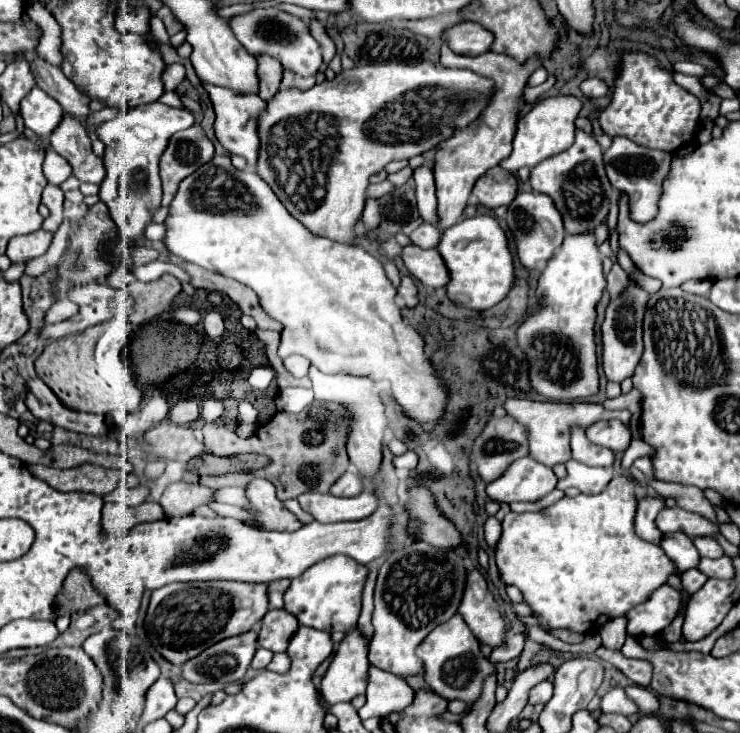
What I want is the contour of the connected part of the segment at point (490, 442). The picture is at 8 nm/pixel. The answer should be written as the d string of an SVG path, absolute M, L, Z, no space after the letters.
M511 416L491 418L473 444L471 462L485 482L497 480L509 464L529 456L529 432Z

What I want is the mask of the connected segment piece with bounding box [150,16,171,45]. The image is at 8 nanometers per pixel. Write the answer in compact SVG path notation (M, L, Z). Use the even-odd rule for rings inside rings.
M152 16L150 19L150 28L152 34L158 38L162 43L170 44L170 36L168 35L166 28L160 18Z

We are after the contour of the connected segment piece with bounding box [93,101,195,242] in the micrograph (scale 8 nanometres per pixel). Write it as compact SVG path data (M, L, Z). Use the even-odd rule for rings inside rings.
M160 101L135 106L125 114L93 126L99 140L107 144L105 148L105 168L107 176L101 182L99 198L107 204L121 236L125 240L139 240L145 228L151 224L153 212L161 206L161 178L159 178L159 158L167 148L169 138L195 124L191 112L183 108L165 106Z

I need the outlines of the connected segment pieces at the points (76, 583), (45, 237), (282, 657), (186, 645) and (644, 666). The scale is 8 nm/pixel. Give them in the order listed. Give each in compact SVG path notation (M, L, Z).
M77 568L65 578L63 588L57 594L57 616L79 612L97 604L103 604L103 598L93 590L85 572Z
M37 230L33 234L17 236L9 240L7 256L11 264L27 264L29 260L43 256L49 250L51 240L53 240L53 232L47 232L47 230Z
M276 653L274 654L273 659L269 663L269 665L267 666L267 670L283 674L283 672L287 672L287 670L289 670L289 666L291 666L291 658L287 656L287 653Z
M233 580L209 582L173 582L153 590L145 630L157 648L171 664L181 666L199 656L211 644L249 632L269 610L267 584L245 584Z
M599 646L595 650L595 656L613 664L615 668L619 668L633 684L637 686L649 686L651 684L651 664L645 662L645 660L631 660L631 658L625 658L621 652L615 652L615 650L607 650L603 646Z

